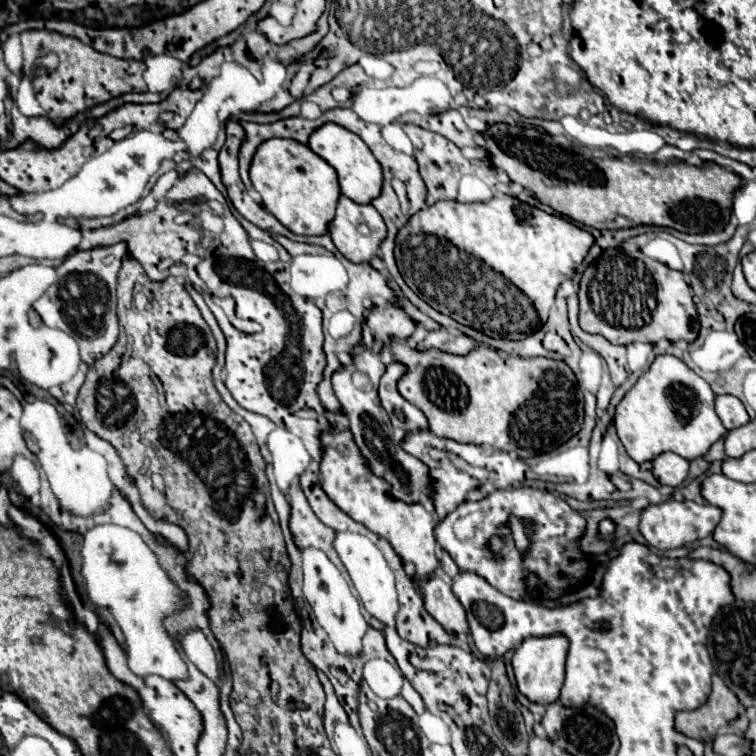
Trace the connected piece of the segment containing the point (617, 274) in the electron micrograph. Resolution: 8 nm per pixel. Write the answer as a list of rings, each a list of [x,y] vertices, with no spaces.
[[[620,248],[604,250],[582,274],[580,282],[580,326],[584,332],[602,334],[612,344],[630,344],[630,342],[652,342],[668,338],[670,342],[694,340],[700,322],[692,302],[692,292],[684,274],[680,270],[670,270],[666,264],[648,258],[640,250],[626,254]]]

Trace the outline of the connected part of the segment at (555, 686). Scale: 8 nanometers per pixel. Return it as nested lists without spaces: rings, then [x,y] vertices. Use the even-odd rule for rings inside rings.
[[[562,632],[550,634],[550,636],[540,636],[540,638],[524,638],[524,642],[516,648],[512,666],[514,666],[514,676],[518,690],[528,696],[532,702],[540,704],[550,704],[560,698],[560,688],[564,684],[564,662],[568,654],[568,638]]]

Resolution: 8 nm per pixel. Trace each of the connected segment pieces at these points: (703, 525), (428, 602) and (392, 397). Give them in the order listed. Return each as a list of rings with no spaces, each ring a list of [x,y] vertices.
[[[670,498],[660,504],[650,504],[648,508],[642,510],[640,532],[648,540],[650,546],[658,550],[670,550],[670,548],[680,548],[680,546],[686,546],[690,542],[698,542],[710,536],[718,522],[720,522],[720,510],[716,506]]]
[[[432,574],[426,578],[426,582],[422,584],[422,600],[426,610],[448,632],[468,632],[466,612],[442,574]]]
[[[390,362],[386,366],[386,372],[380,380],[382,406],[388,412],[394,428],[404,430],[406,434],[418,432],[418,430],[428,430],[428,420],[426,420],[424,412],[420,408],[416,408],[414,404],[410,404],[408,400],[404,400],[400,396],[400,392],[396,390],[396,382],[404,372],[406,372],[406,368],[402,364]]]

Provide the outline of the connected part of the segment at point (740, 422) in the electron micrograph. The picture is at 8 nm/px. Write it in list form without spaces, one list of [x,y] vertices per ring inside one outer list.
[[[730,394],[716,396],[716,414],[722,420],[726,430],[734,430],[738,426],[744,426],[750,420],[744,404],[736,396],[730,396]]]

